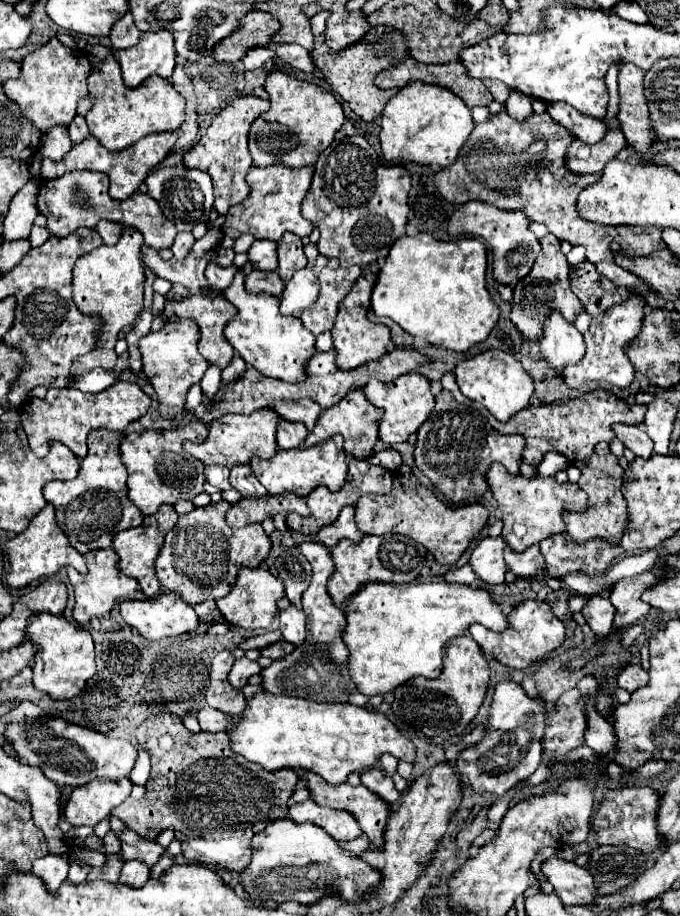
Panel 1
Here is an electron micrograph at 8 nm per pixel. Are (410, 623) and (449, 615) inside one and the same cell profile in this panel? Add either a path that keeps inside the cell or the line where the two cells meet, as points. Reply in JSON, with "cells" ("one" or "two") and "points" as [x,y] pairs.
{"cells":"one","points":[[430,616]]}

